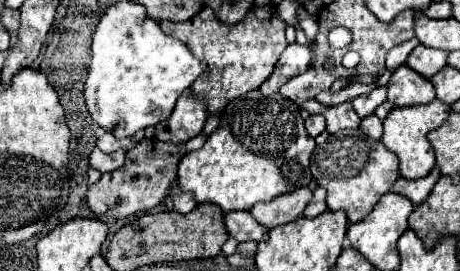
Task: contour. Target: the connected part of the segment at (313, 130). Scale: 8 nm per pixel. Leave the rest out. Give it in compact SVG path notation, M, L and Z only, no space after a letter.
M311 115L307 121L305 121L305 127L307 127L307 133L311 137L317 137L319 133L325 131L325 119L321 115Z

